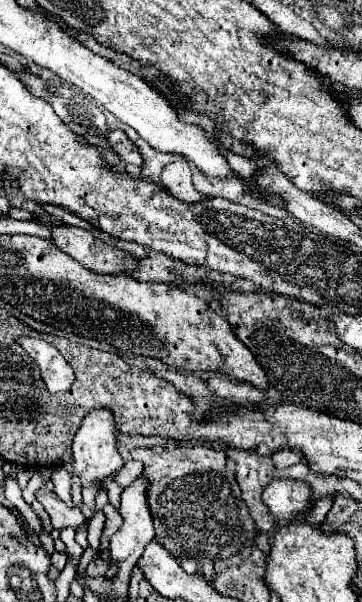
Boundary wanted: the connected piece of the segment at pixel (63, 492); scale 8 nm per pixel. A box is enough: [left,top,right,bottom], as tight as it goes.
[51,466,73,506]

